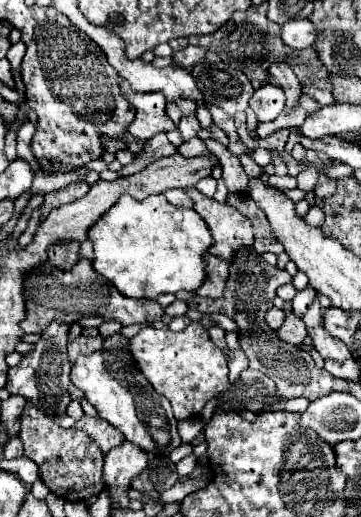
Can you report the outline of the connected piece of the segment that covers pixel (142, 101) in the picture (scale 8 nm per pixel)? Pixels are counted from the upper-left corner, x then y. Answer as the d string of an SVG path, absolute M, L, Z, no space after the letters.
M120 78L120 84L122 84L122 96L136 110L134 122L130 122L128 126L128 134L132 134L136 140L146 142L158 132L168 132L176 128L166 114L166 98L162 96L162 92L138 94L130 88L130 84L124 78Z

